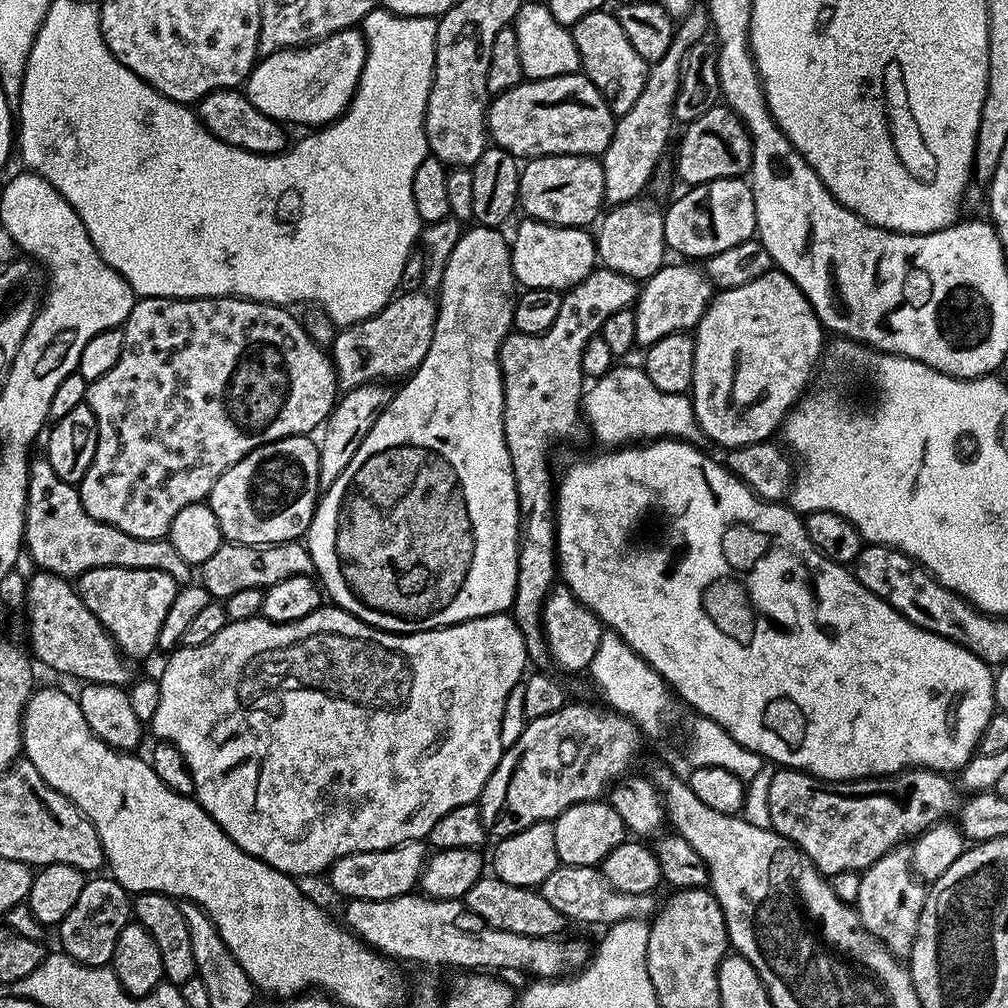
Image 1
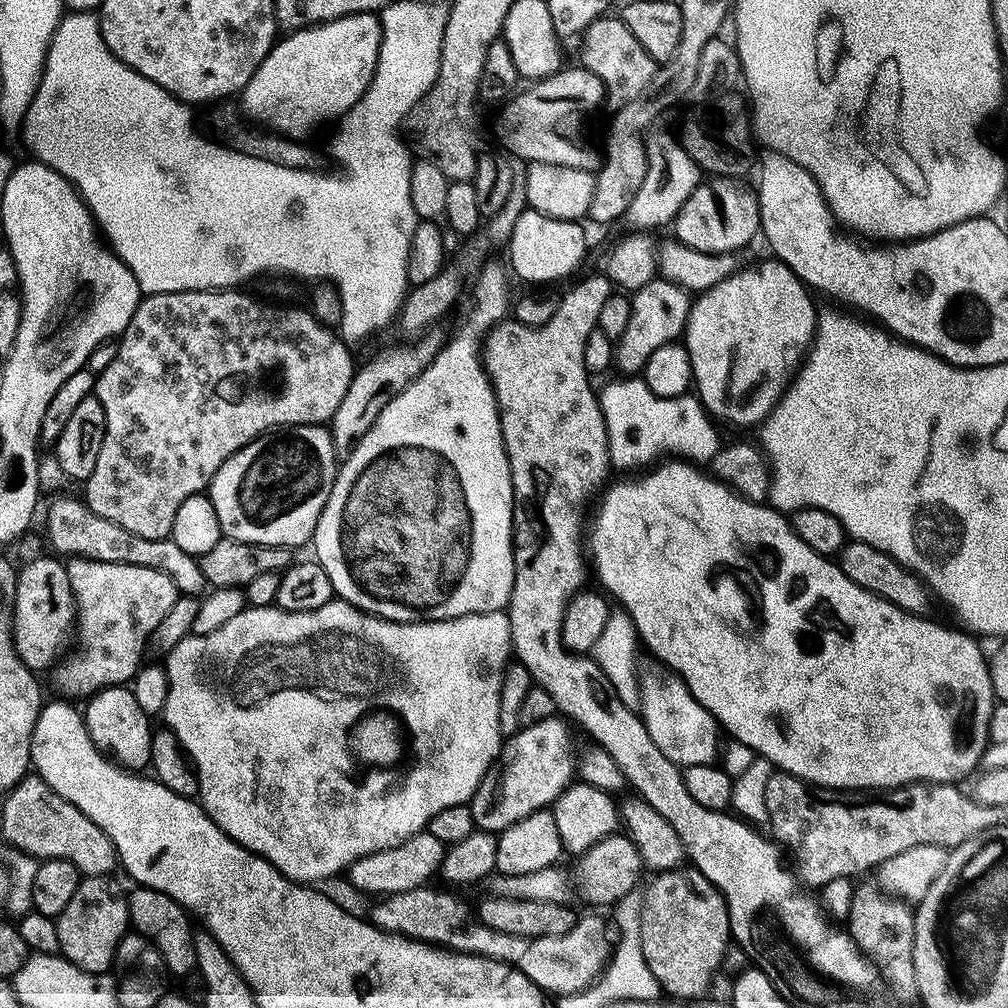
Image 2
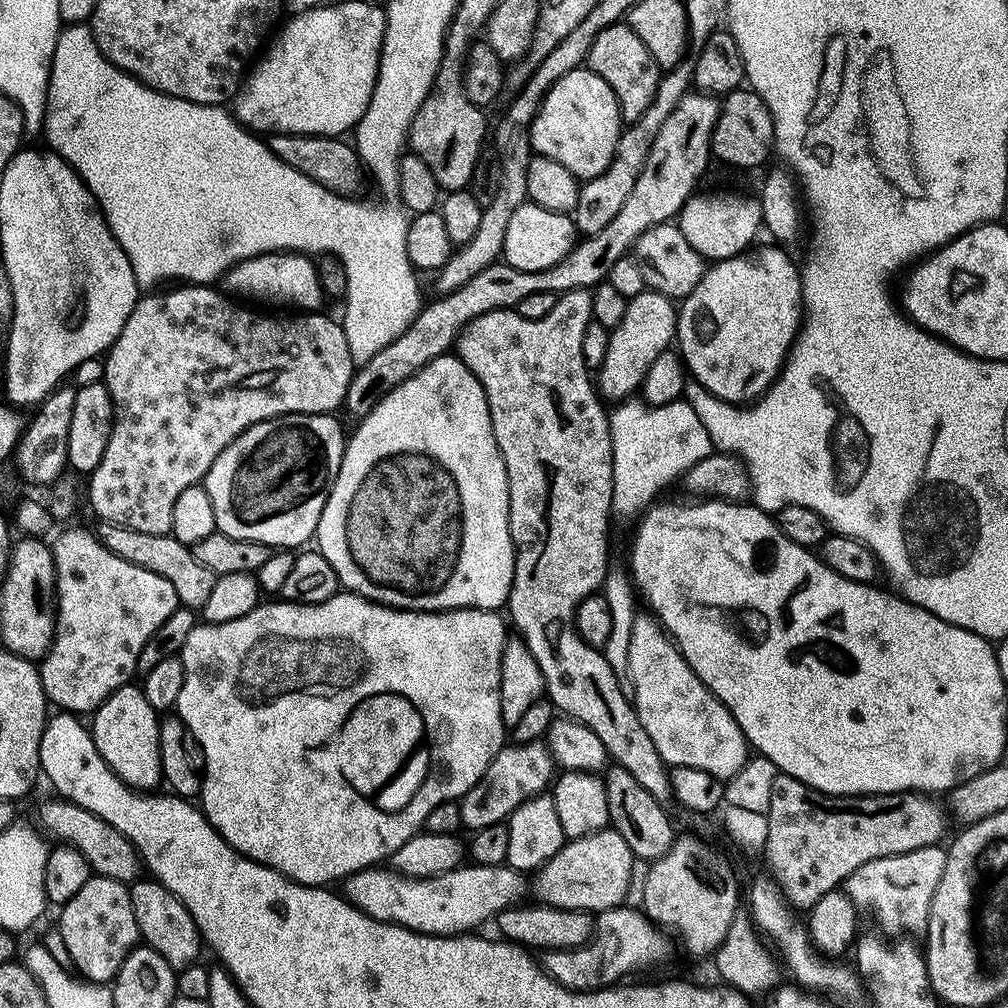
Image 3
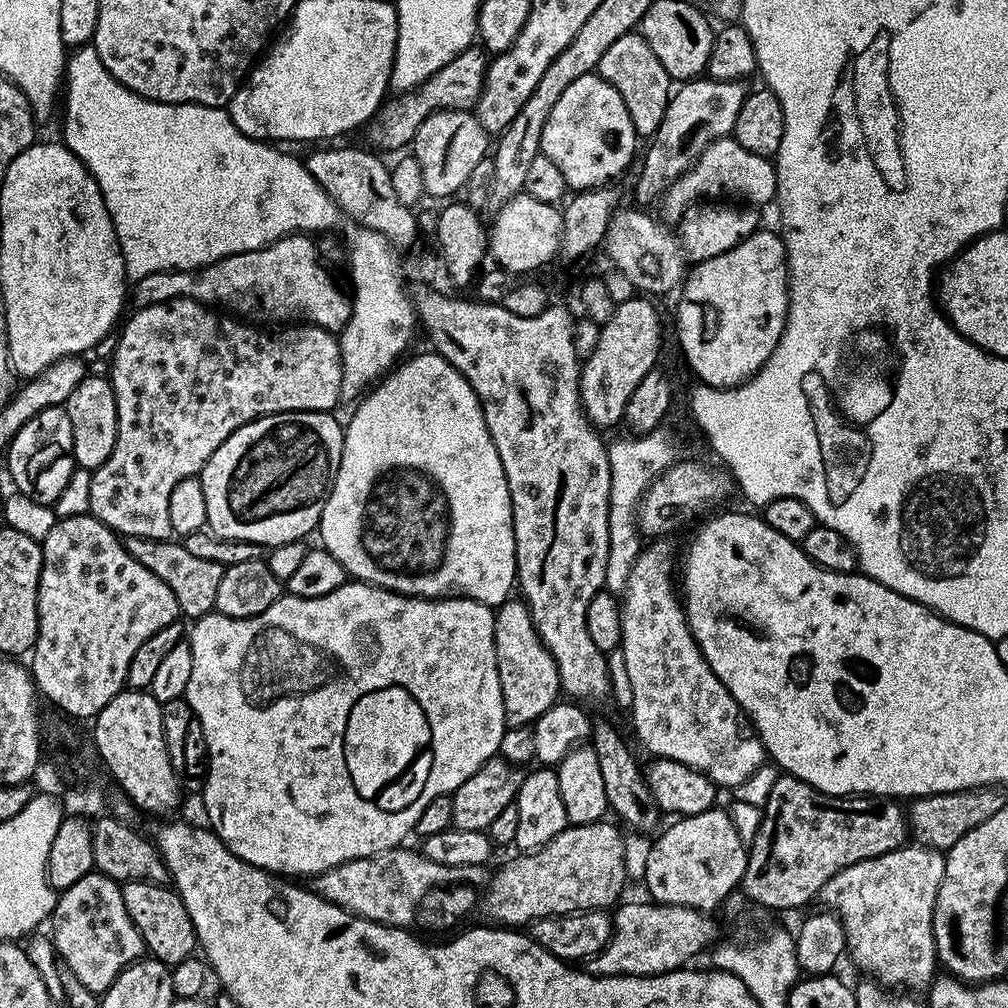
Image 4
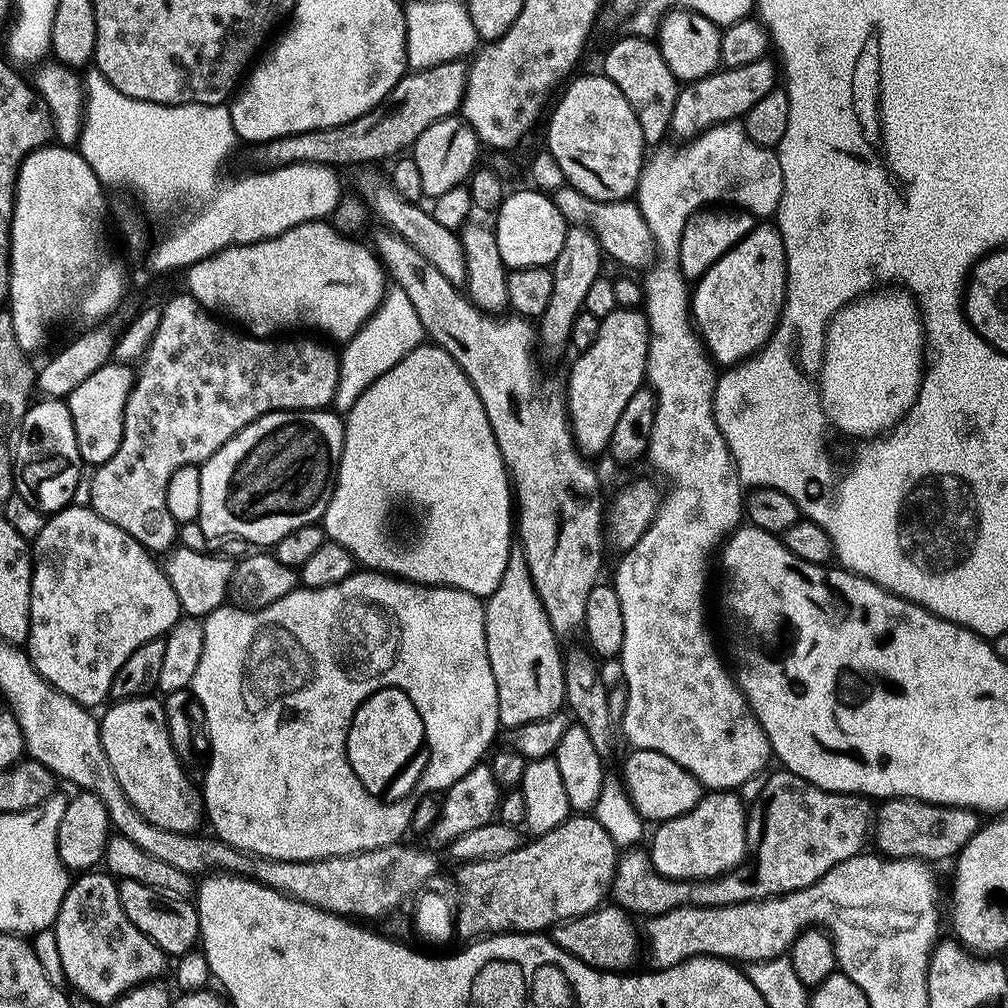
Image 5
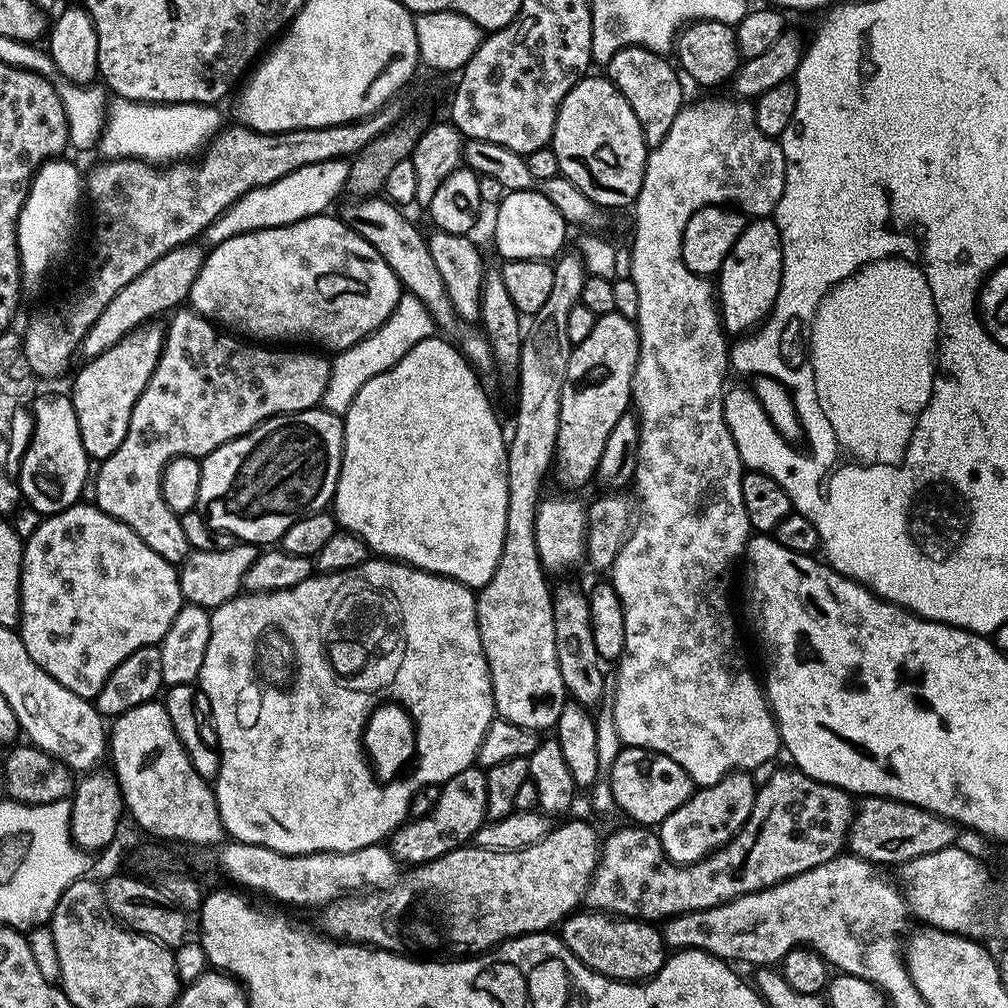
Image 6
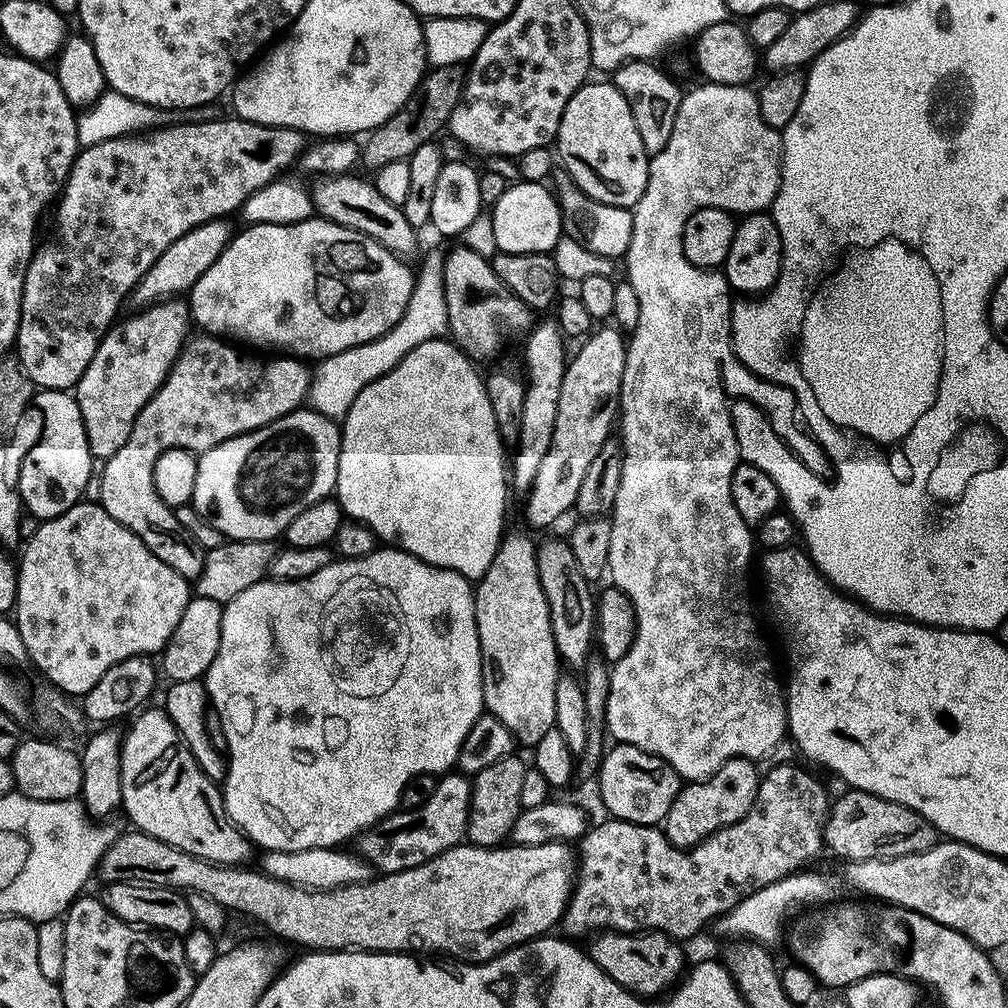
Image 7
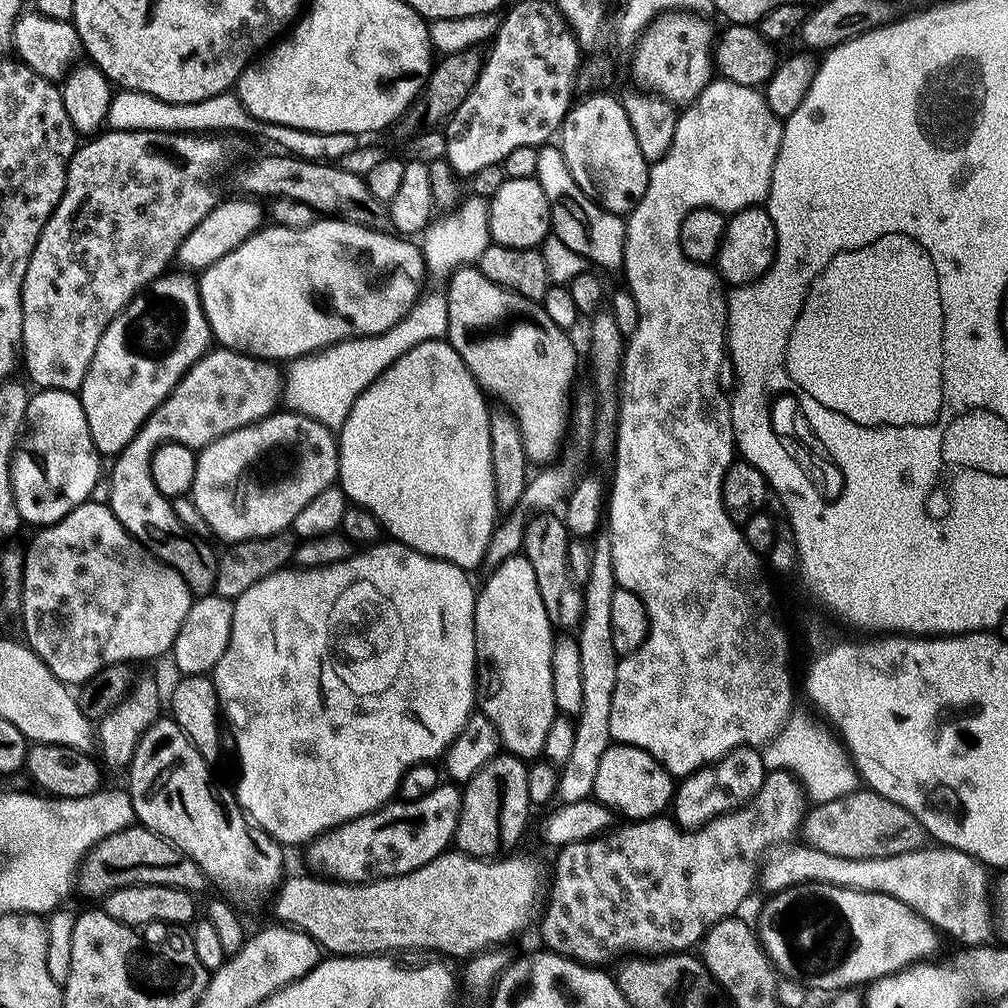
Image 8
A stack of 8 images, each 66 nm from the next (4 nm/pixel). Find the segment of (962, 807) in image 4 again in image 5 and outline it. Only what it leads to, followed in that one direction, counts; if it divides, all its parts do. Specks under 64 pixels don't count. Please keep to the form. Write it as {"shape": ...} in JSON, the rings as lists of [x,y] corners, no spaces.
{"shape":[[[888,798],[874,812],[875,851],[893,860],[922,860],[937,862],[959,856],[960,851],[974,838],[982,826],[982,816],[971,808],[951,808],[945,804],[931,804],[925,800]]]}

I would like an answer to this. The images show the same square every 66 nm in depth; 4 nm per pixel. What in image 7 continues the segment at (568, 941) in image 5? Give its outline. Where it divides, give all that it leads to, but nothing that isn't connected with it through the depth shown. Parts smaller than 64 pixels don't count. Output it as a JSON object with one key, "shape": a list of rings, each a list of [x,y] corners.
{"shape":[[[604,930],[593,935],[591,940],[592,945],[587,945],[586,951],[594,963],[607,976],[614,978],[614,982],[618,982],[627,992],[633,992],[636,996],[659,997],[661,993],[671,989],[685,975],[686,964],[684,968],[684,952],[680,949],[683,948],[681,941],[672,939],[666,932],[609,932]]]}

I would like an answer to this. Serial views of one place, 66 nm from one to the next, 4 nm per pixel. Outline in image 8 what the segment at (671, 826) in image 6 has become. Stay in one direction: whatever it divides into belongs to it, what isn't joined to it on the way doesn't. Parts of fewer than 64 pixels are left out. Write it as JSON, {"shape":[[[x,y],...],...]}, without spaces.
{"shape":[[[745,746],[730,750],[715,764],[691,772],[675,785],[670,805],[671,819],[689,830],[706,826],[706,822],[749,804],[758,790],[762,790],[765,775],[764,757],[759,747]]]}

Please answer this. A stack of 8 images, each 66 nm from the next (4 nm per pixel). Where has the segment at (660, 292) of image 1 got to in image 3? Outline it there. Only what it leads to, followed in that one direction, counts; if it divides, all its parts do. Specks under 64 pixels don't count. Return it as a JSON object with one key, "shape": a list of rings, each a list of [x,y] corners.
{"shape":[[[646,290],[629,299],[626,314],[622,314],[622,322],[618,322],[618,326],[608,333],[606,354],[594,376],[595,387],[605,401],[623,402],[641,387],[654,360],[673,347],[677,311],[674,300],[660,292]]]}

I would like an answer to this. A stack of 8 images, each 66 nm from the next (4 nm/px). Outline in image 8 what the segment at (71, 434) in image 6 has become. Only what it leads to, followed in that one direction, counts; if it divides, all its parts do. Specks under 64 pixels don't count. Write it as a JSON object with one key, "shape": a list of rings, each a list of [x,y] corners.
{"shape":[[[57,388],[37,391],[28,401],[28,411],[34,420],[36,416],[36,425],[33,426],[28,441],[26,436],[22,447],[13,455],[12,489],[21,521],[25,525],[47,526],[63,520],[66,514],[70,514],[79,504],[85,503],[91,497],[88,495],[95,490],[96,483],[99,480],[101,483],[102,480],[101,457],[90,438],[90,430],[86,426],[86,414],[82,410],[82,402],[76,392],[63,392]]]}

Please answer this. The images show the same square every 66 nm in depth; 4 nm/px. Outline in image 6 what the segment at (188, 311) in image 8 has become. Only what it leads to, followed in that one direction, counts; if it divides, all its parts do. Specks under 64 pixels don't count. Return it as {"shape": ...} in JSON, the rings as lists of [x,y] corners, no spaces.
{"shape":[[[159,323],[141,324],[110,346],[110,350],[89,359],[88,365],[77,374],[72,384],[70,399],[78,418],[82,446],[93,461],[103,462],[110,458],[110,454],[122,446],[126,430],[130,430],[130,414],[134,404],[138,402],[142,390],[146,390],[164,349],[165,329],[156,324]]]}

